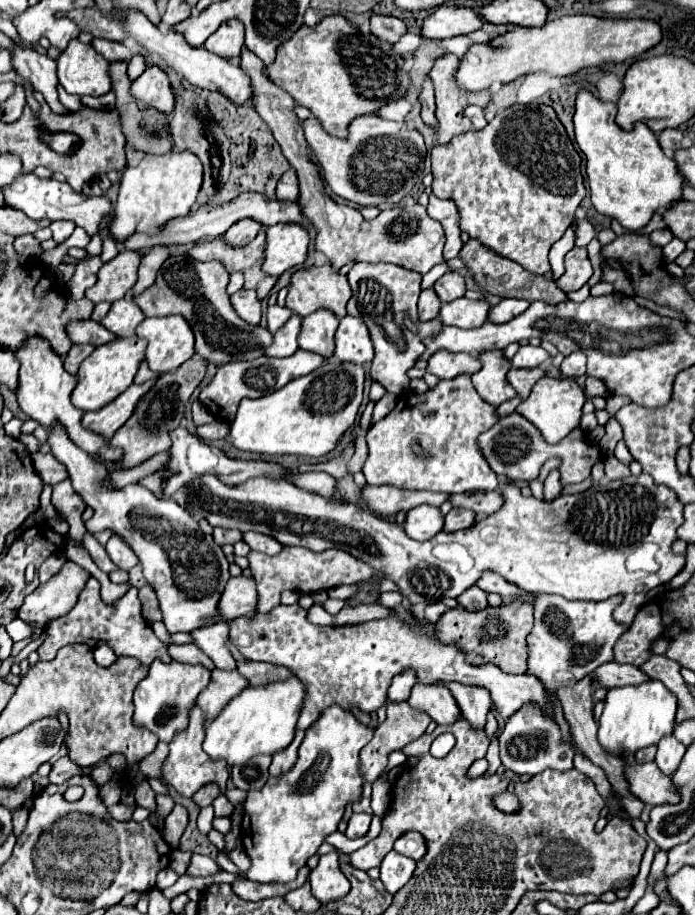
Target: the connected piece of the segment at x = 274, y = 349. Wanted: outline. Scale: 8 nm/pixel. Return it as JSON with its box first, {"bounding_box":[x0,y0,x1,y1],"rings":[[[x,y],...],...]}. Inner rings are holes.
{"bounding_box":[265,315,301,357],"rings":[[[291,315],[289,321],[273,333],[273,343],[267,347],[265,355],[269,357],[289,357],[297,351],[297,337],[299,337],[299,327],[301,327],[301,317]]]}

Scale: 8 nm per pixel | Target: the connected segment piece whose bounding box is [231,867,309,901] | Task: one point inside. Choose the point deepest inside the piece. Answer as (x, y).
(243, 888)

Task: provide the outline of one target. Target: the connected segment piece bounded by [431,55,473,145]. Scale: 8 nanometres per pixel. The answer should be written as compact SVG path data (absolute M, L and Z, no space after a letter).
M445 55L435 61L431 69L431 79L435 85L437 99L437 135L439 143L449 143L453 137L471 131L471 121L463 115L463 103L459 99L461 89L455 83L455 71L459 69L459 59L455 55Z

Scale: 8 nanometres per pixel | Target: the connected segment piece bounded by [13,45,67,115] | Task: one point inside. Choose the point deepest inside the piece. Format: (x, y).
(39, 69)

